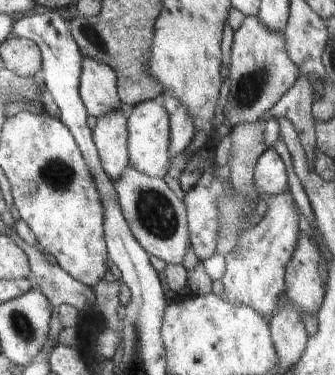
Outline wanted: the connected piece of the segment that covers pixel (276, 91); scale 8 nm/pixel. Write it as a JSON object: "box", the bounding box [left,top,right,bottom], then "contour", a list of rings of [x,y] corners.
{"box":[223,16,299,127],"contour":[[[245,16],[242,26],[233,32],[227,72],[230,90],[223,113],[233,127],[258,121],[294,86],[299,77],[297,66],[286,52],[283,34],[268,30],[257,16]]]}

